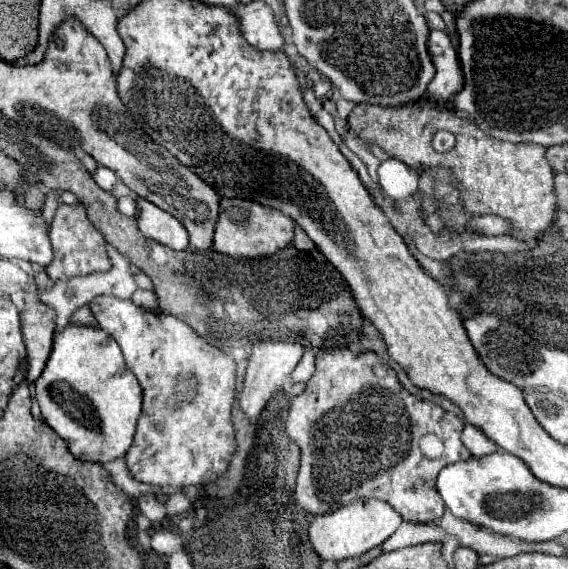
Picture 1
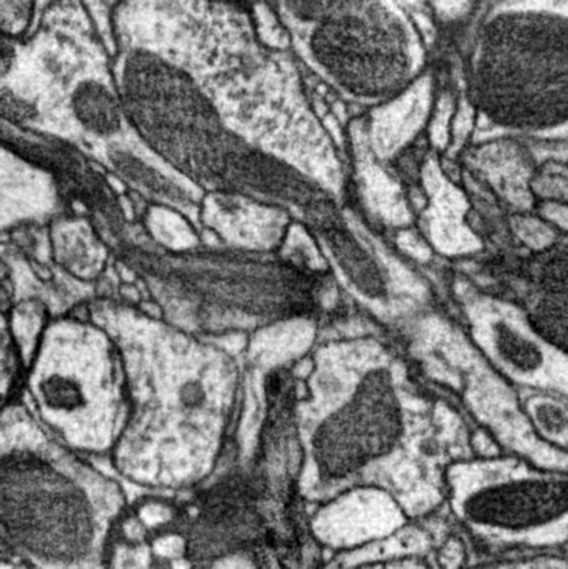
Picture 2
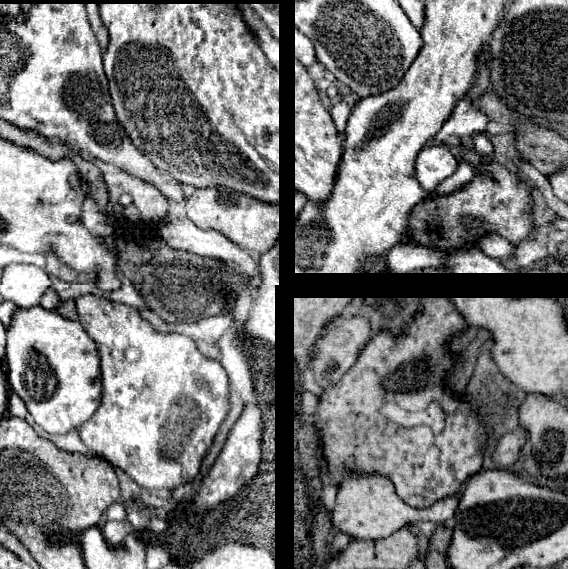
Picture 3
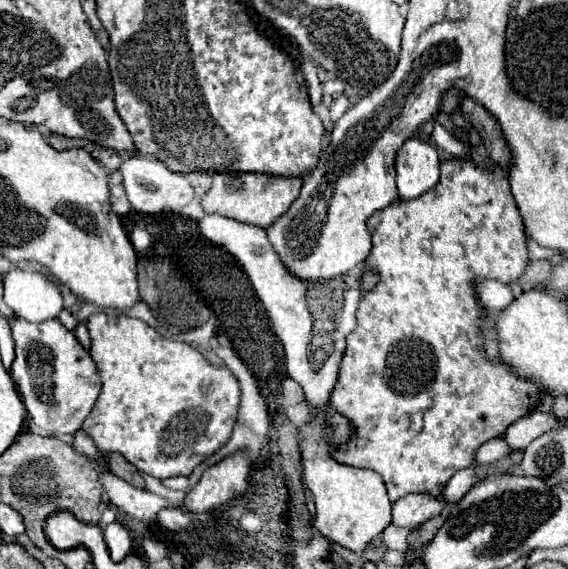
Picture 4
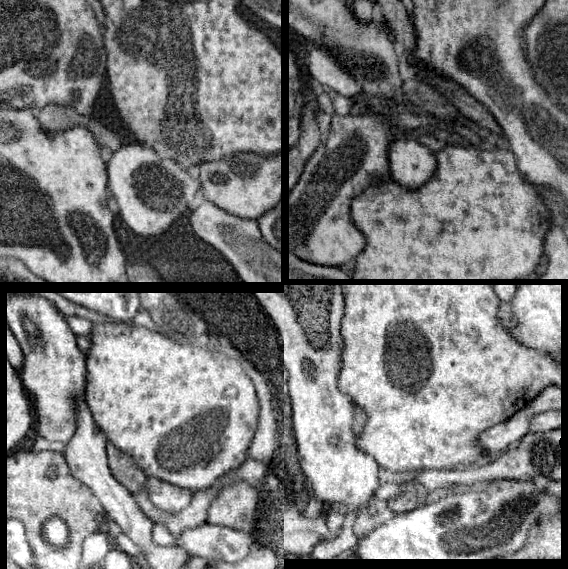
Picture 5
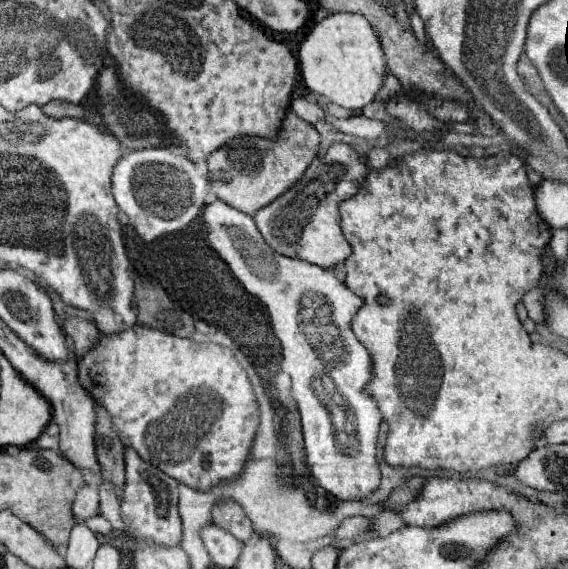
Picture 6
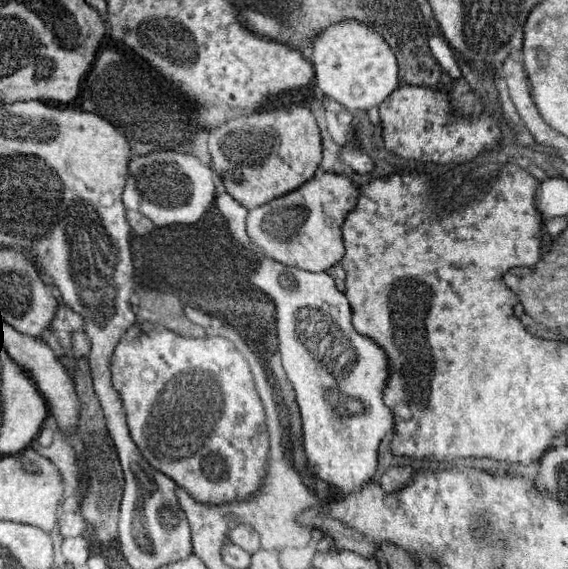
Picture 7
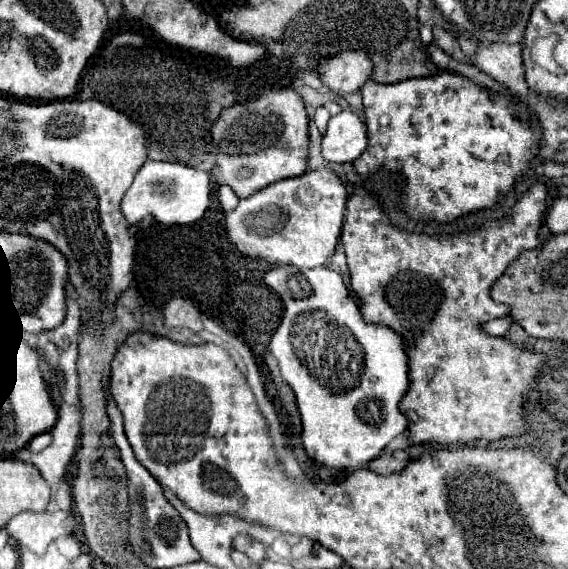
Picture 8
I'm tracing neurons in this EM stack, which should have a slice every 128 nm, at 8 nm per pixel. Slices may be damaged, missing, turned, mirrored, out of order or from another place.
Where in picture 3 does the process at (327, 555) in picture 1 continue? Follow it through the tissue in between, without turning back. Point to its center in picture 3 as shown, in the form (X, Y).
(369, 506)

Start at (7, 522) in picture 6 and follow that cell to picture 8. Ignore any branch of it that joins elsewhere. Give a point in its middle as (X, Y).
(35, 530)

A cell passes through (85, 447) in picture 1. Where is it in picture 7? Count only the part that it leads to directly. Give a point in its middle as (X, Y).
(8, 280)

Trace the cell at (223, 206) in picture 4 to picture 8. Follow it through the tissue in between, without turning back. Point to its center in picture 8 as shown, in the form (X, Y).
(260, 142)

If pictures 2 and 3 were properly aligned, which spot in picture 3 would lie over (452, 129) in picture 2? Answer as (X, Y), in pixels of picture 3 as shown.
(464, 120)

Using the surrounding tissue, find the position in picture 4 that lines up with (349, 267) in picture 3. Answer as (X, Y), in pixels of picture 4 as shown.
(338, 268)

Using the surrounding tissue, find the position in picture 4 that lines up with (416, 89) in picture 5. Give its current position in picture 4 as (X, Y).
(415, 83)

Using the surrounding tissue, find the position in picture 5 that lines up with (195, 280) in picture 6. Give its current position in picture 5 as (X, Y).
(192, 277)

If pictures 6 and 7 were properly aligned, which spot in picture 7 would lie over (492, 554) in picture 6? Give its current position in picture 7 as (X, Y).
(494, 563)

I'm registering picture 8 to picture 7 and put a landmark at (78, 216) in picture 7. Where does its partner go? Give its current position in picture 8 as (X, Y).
(81, 219)

